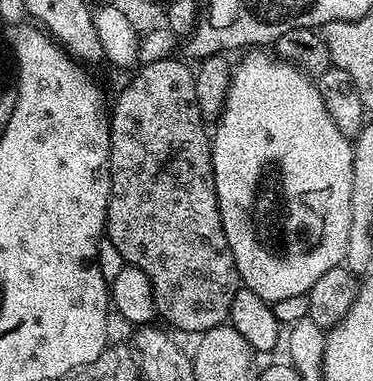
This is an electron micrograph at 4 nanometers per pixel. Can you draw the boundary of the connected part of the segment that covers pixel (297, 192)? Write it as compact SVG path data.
M266 51L256 52L259 52L256 56L245 57L234 69L223 114L214 125L213 135L210 137L211 165L215 171L215 193L225 238L229 238L229 250L233 250L233 262L239 271L242 287L253 290L253 294L257 294L263 300L274 302L281 298L293 298L293 294L307 294L313 282L317 282L317 278L321 278L325 270L337 268L343 264L345 246L349 242L355 149L352 141L336 126L335 120L329 118L329 110L325 110L325 102L321 98L318 87L313 83L312 77L304 76L296 68L283 63L274 55L266 56L263 53Z

